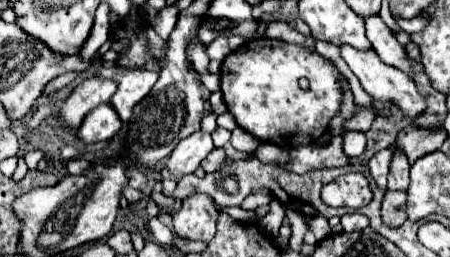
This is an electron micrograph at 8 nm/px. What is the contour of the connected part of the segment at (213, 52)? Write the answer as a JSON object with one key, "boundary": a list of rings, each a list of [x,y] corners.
{"boundary":[[[218,37],[214,43],[208,45],[208,57],[210,59],[222,61],[228,53],[230,53],[230,47],[228,47],[228,39],[224,39],[224,37]]]}

